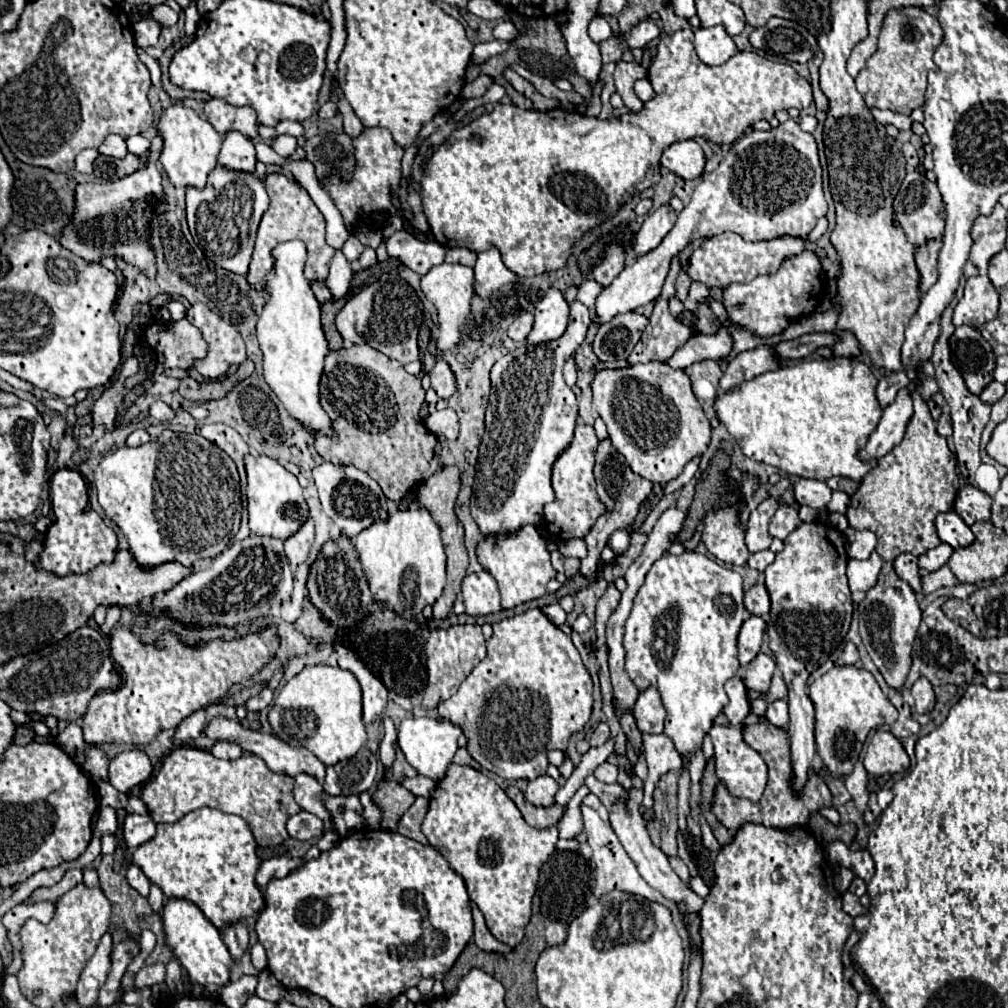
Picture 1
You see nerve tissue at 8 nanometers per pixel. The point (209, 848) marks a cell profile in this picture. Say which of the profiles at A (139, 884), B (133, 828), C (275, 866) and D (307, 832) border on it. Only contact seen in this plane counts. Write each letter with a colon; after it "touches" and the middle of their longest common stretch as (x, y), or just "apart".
A: touches (142, 871)
B: touches (147, 840)
C: touches (255, 875)
D: apart

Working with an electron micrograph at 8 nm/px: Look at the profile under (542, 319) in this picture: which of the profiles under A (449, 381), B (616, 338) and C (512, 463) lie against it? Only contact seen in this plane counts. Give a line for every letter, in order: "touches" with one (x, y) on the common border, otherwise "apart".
A: apart
B: apart
C: touches (560, 335)

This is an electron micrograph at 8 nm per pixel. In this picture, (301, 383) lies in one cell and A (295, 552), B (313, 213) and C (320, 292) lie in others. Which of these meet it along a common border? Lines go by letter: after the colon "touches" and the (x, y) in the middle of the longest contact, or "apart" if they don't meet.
A: apart
B: touches (273, 259)
C: touches (314, 293)

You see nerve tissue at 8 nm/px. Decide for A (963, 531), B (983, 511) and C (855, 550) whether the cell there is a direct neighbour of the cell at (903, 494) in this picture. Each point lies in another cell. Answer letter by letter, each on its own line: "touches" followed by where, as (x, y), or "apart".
A: touches (935, 524)
B: touches (955, 495)
C: touches (868, 530)

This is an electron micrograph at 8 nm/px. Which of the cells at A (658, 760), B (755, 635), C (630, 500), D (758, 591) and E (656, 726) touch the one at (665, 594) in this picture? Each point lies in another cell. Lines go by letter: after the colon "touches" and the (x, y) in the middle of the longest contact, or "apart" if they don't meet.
A: touches (673, 742)
B: touches (736, 643)
C: apart
D: touches (744, 605)
E: touches (661, 703)

